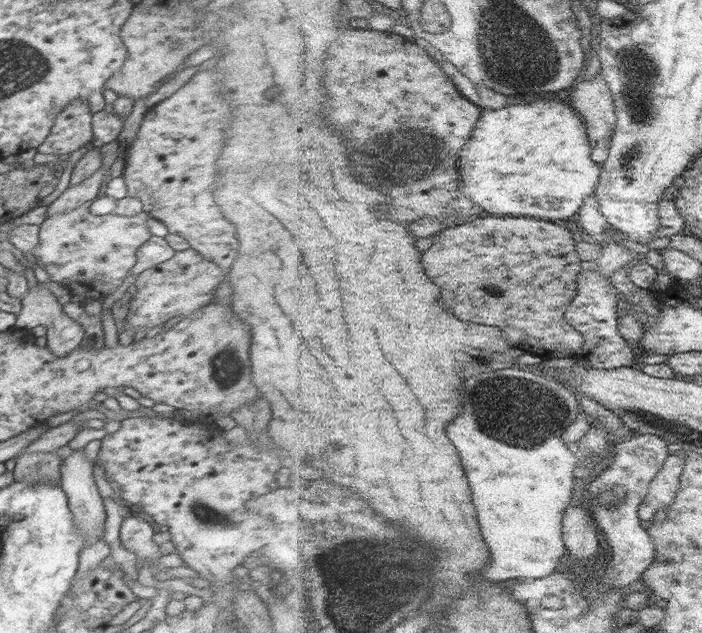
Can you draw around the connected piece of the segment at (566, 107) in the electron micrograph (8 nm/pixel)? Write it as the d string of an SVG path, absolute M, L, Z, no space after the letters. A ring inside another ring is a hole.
M603 70L598 73L592 80L579 82L576 85L576 92L574 94L566 94L566 98L560 98L558 100L540 100L536 104L520 104L518 106L506 106L504 110L491 110L483 109L484 116L481 116L482 120L479 120L480 128L476 128L476 134L478 134L478 140L476 136L471 138L472 144L468 144L468 148L464 147L459 162L461 177L460 186L466 194L478 204L481 210L491 212L497 216L531 216L532 218L538 218L540 220L550 219L562 220L562 218L576 218L580 220L584 226L586 226L586 234L590 234L588 238L591 238L595 242L604 243L609 241L609 228L612 226L611 222L604 216L601 209L601 202L598 193L599 183L602 181L603 168L605 162L610 158L611 150L613 147L614 137L617 131L619 123L616 102L614 102L614 94L610 90L610 83L606 78Z

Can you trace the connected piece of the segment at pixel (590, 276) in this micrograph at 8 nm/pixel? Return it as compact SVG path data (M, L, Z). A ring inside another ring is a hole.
M599 265L595 269L584 270L579 278L579 295L567 312L566 321L584 333L587 341L581 356L598 369L617 369L634 363L634 348L626 340L620 328L618 300L622 294L602 271Z

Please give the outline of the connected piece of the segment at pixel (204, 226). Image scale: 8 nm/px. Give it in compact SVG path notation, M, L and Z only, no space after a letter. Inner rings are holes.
M200 72L192 84L184 84L184 87L171 94L166 100L149 107L144 115L142 124L134 138L122 141L121 154L125 153L125 167L123 179L128 191L127 196L139 198L143 204L143 211L150 217L165 224L168 231L178 235L190 244L207 260L214 260L216 264L222 264L222 268L228 268L232 264L230 252L238 248L236 232L230 222L222 216L216 200L212 200L212 182L216 176L216 160L218 152L222 148L222 128L226 120L226 104L218 96L218 100L212 100L212 92L208 92L208 76Z

